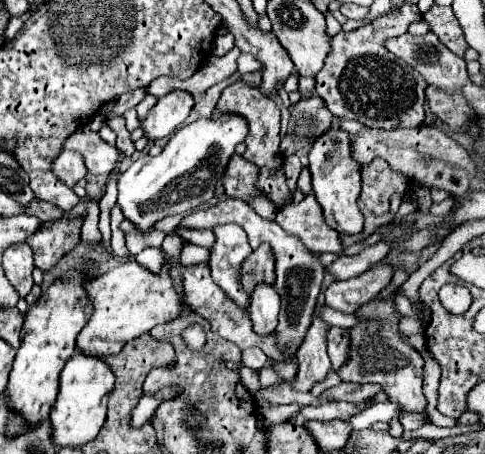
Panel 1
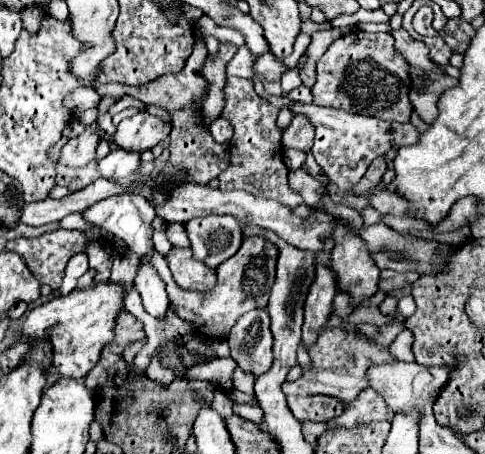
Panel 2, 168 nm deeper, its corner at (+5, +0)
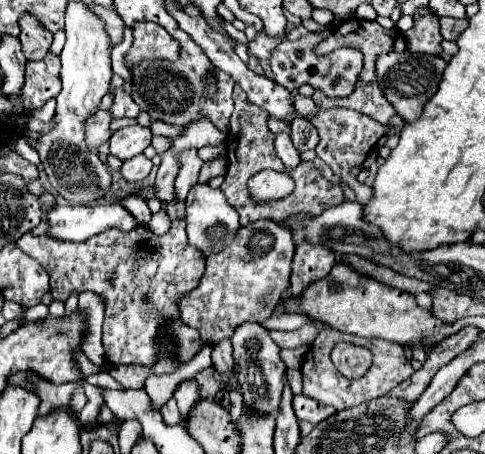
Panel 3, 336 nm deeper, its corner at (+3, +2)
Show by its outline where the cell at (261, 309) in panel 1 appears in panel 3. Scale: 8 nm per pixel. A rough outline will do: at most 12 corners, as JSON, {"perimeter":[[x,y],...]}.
{"perimeter":[[242,323],[230,341],[246,405],[280,405],[286,365],[270,329]]}

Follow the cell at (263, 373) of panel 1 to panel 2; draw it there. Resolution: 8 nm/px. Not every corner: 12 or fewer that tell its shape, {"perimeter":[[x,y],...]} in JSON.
{"perimeter":[[402,323],[372,339],[322,331],[310,373],[286,395],[328,395],[344,405],[370,385],[368,367],[394,361]]}

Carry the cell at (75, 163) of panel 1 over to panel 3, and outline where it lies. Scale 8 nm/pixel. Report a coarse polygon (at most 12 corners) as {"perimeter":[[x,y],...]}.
{"perimeter":[[96,111],[86,119],[88,149],[110,139],[110,111]]}

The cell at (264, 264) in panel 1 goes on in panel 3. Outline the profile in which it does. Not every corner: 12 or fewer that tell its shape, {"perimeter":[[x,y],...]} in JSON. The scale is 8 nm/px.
{"perimeter":[[244,225],[208,257],[180,321],[206,345],[266,321],[290,285],[292,233]]}

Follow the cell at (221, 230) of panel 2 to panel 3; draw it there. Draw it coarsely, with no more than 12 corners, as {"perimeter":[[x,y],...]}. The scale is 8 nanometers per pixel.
{"perimeter":[[194,185],[186,203],[190,245],[206,257],[230,245],[238,211],[220,189]]}

